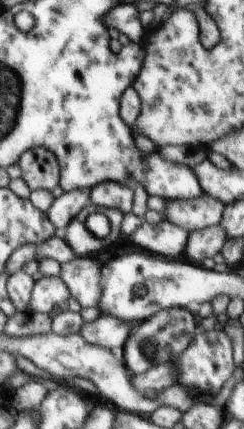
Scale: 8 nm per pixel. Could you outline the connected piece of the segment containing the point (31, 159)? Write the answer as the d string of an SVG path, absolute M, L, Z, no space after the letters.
M33 148L22 153L18 161L21 177L31 191L46 189L52 191L60 183L60 165L52 151L45 148Z

